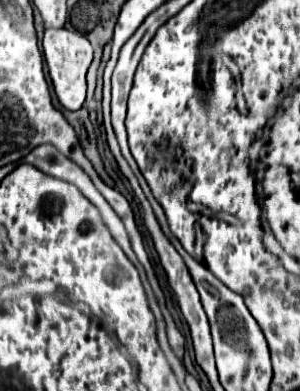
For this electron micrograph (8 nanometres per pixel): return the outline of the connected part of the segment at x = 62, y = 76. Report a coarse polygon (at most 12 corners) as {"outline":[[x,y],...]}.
{"outline":[[79,31],[43,37],[59,103],[81,109],[93,47]]}

